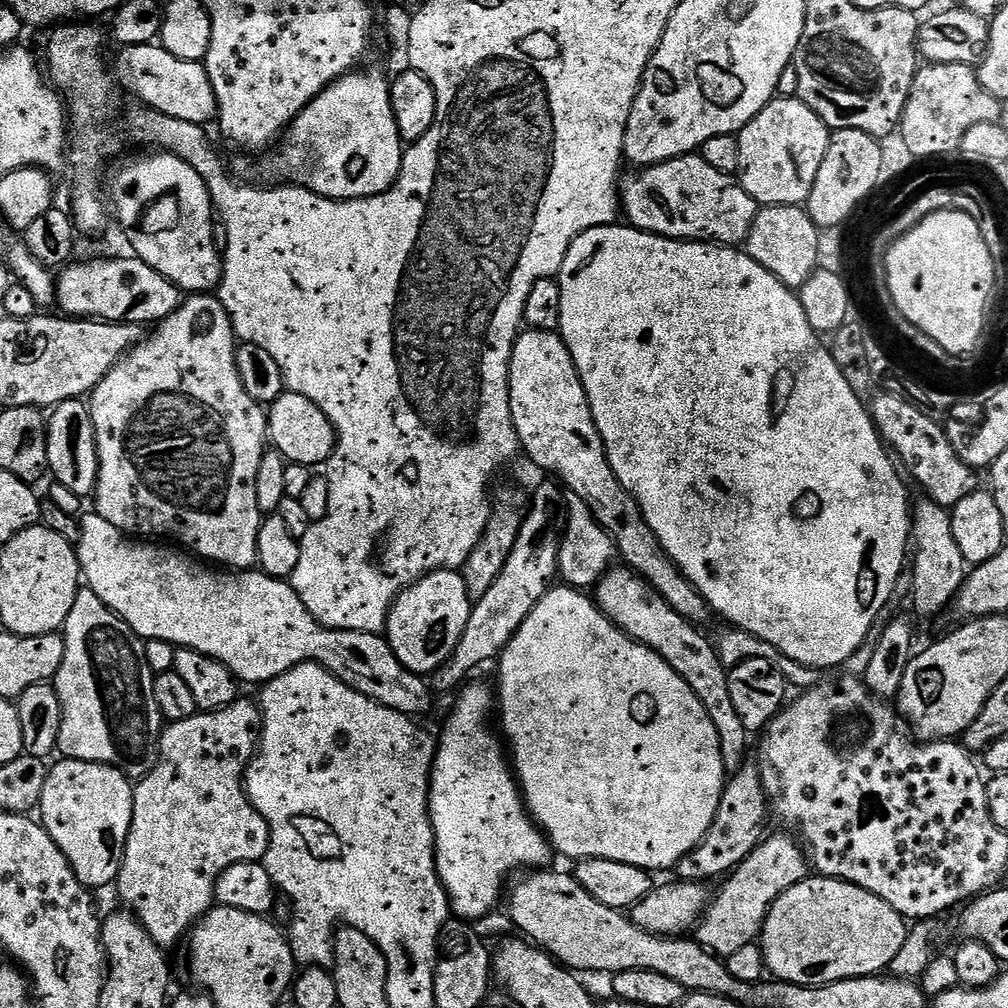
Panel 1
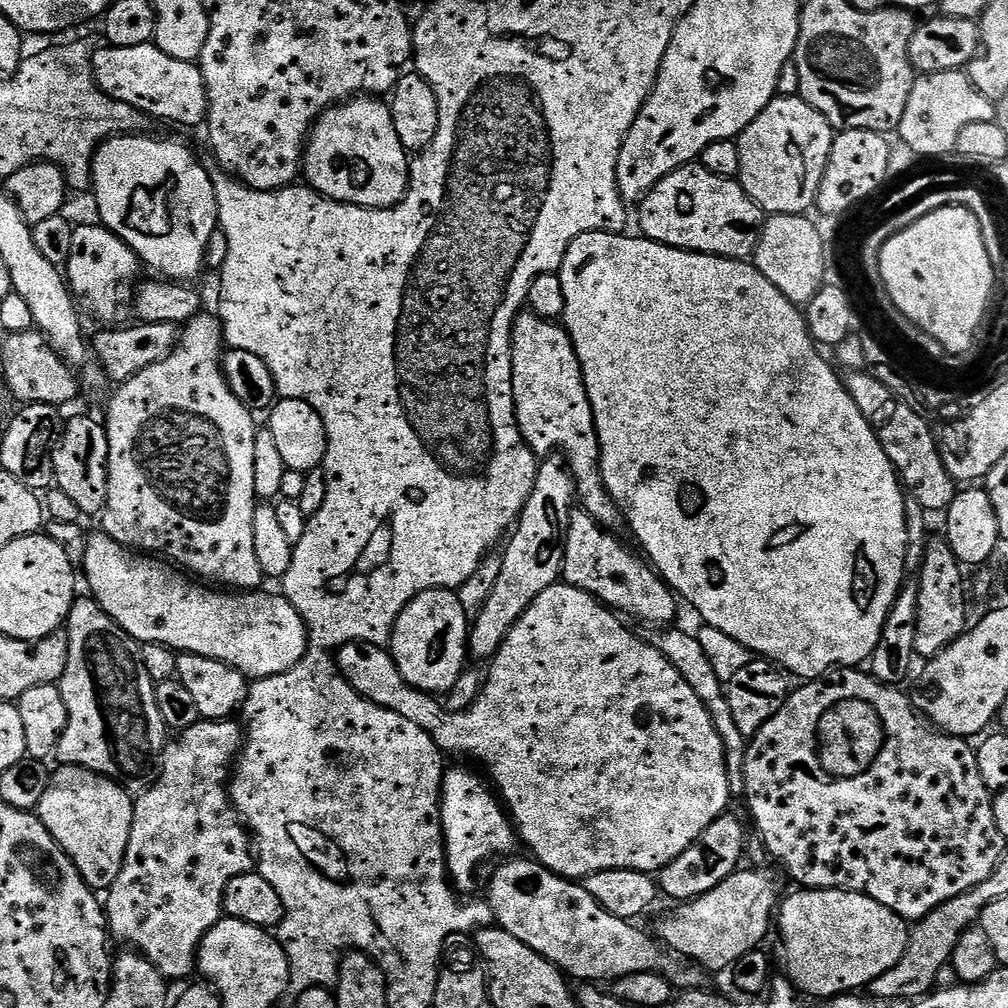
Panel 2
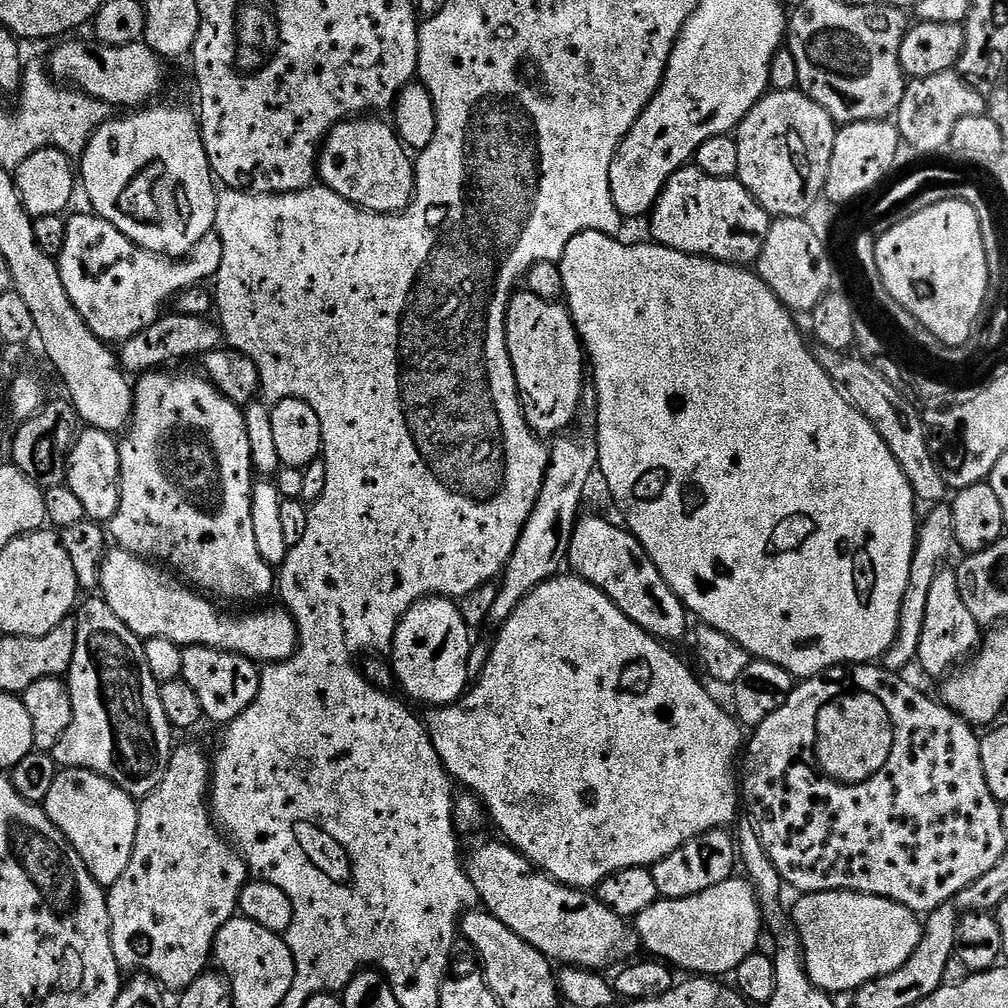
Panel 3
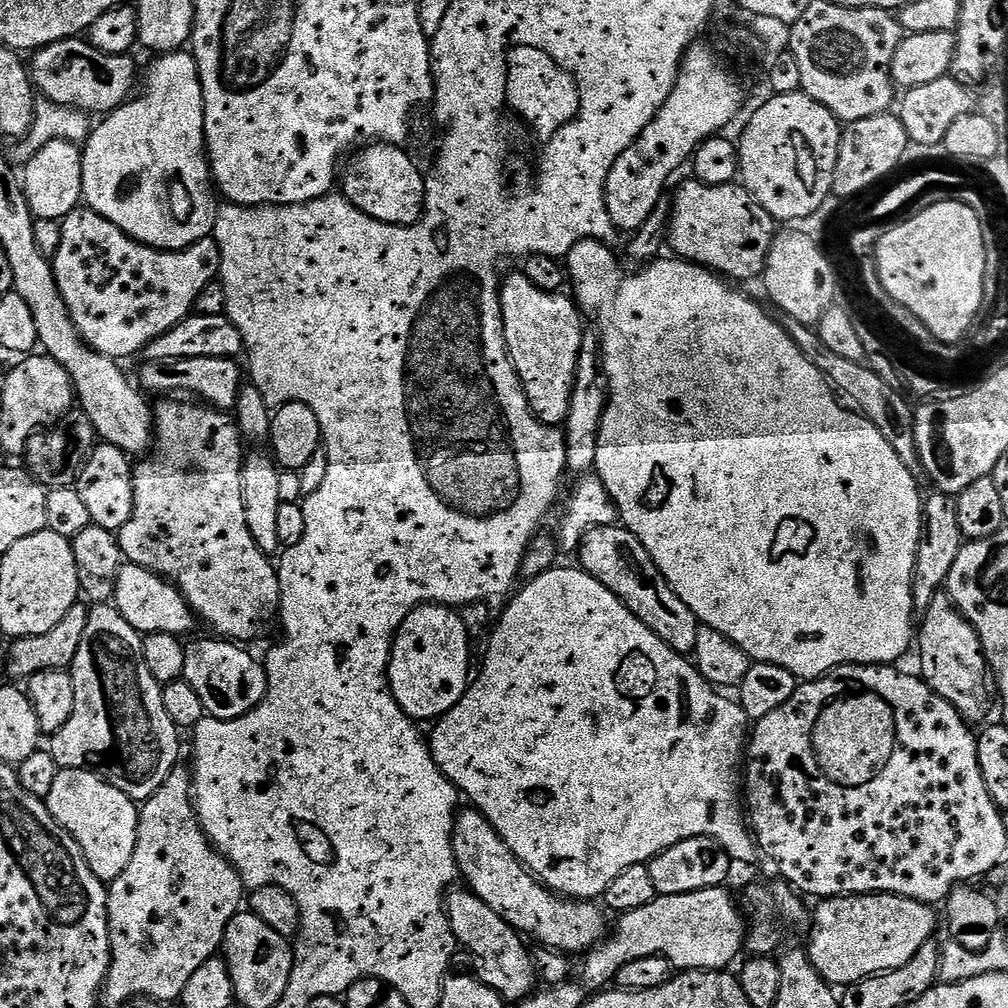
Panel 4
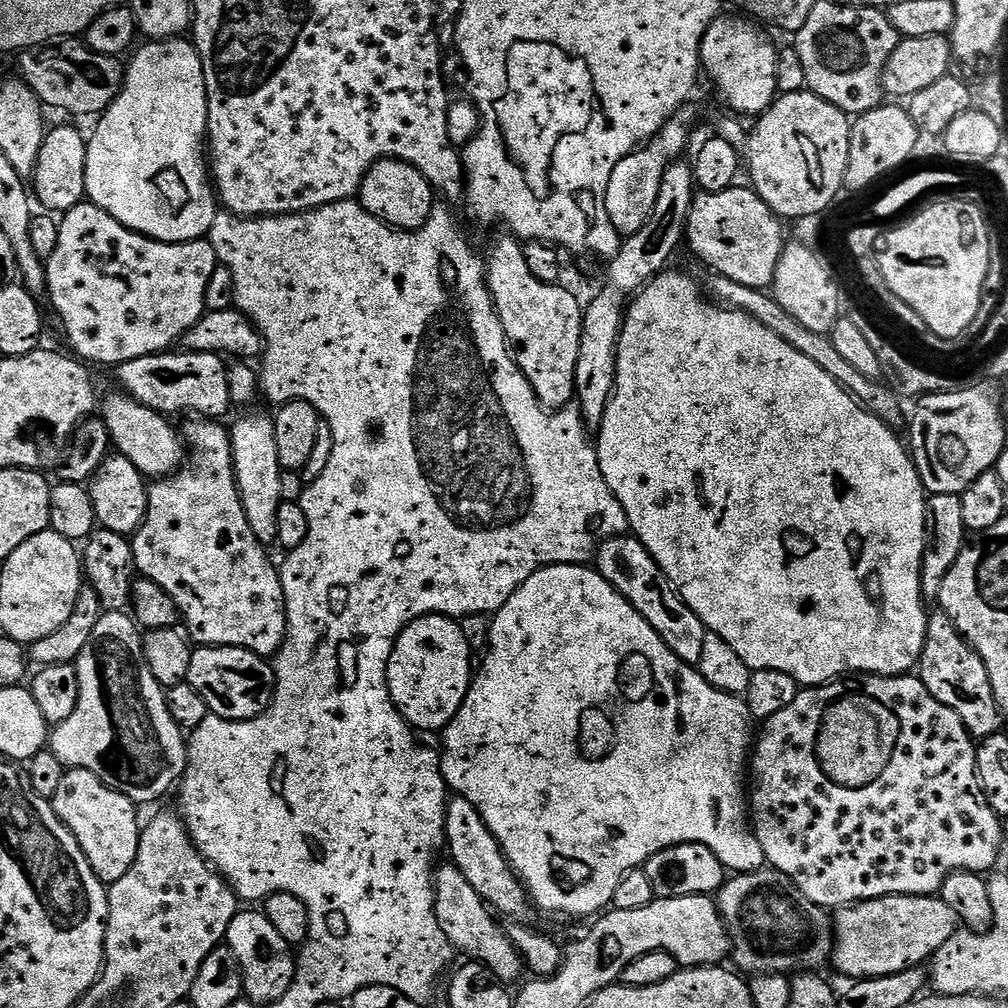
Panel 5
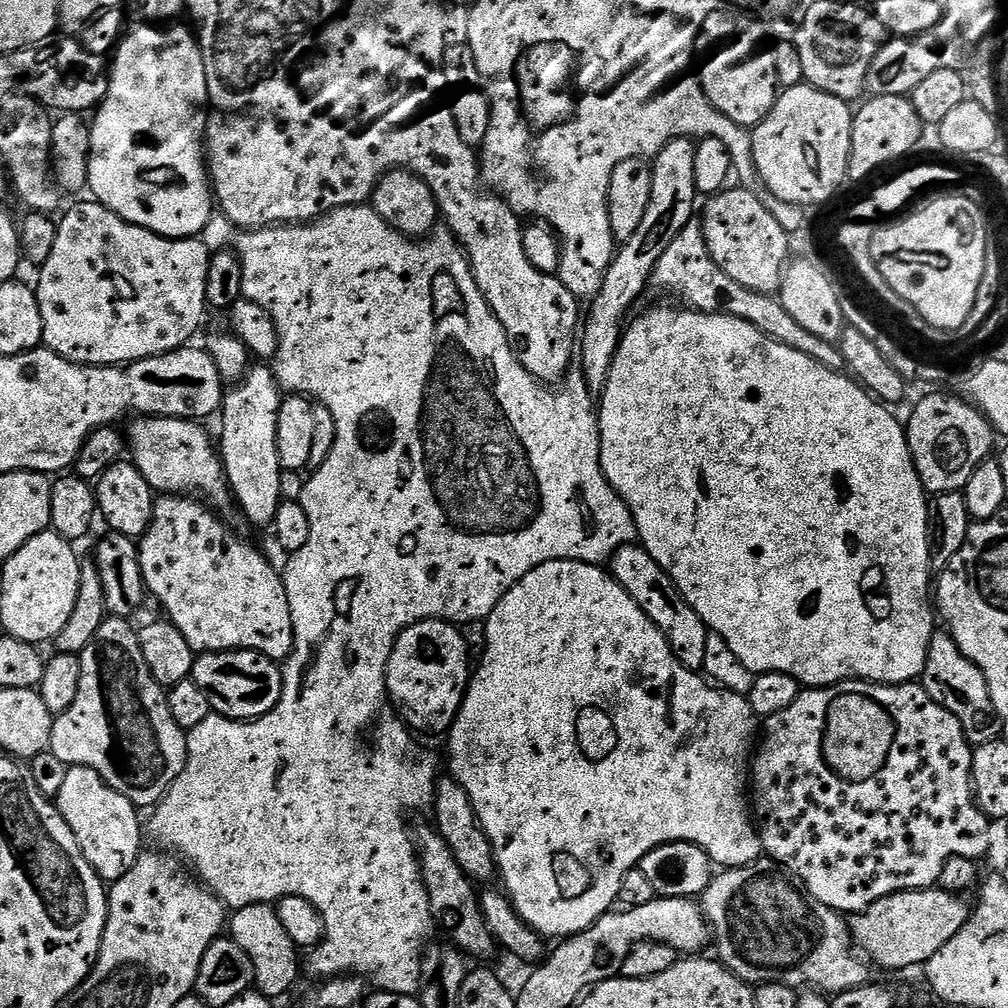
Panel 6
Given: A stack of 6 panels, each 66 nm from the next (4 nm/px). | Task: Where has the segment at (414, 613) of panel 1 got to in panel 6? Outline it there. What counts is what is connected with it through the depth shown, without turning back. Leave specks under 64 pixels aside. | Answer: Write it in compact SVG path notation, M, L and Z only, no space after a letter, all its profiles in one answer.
M420 620L411 624L402 635L396 638L396 645L388 659L388 700L397 708L399 719L408 725L409 729L420 732L447 733L456 720L458 710L464 701L470 679L470 657L464 641L463 631L457 625L446 620Z

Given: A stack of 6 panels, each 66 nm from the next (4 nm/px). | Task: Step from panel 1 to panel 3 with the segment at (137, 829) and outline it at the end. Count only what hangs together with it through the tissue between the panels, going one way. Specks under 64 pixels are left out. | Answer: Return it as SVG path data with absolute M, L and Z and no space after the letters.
M188 744L185 748L177 747L173 751L172 757L170 758L170 766L166 770L166 774L162 778L160 785L150 795L143 797L139 801L140 817L138 818L138 830L136 831L134 850L130 854L130 866L126 866L126 874L122 874L122 878L118 878L118 882L114 882L112 887L107 889L106 892L108 897L108 913L110 914L110 922L112 923L112 949L114 950L114 958L120 963L121 969L128 970L128 968L133 968L131 970L133 973L147 974L153 980L159 980L165 989L168 990L172 990L172 988L182 990L186 986L190 986L190 982L194 982L194 978L198 978L201 972L209 967L210 957L212 956L212 943L216 941L218 930L222 930L222 926L226 926L226 922L230 922L232 917L237 915L238 905L240 903L240 891L243 890L245 884L250 879L250 869L244 863L243 856L225 839L221 829L217 827L213 817L210 815L211 779L212 766L209 753L204 753L196 744Z

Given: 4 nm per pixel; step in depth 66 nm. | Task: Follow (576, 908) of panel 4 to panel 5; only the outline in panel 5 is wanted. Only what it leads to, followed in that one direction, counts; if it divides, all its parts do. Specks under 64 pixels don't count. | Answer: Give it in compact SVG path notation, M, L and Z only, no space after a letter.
M453 795L449 799L444 838L446 852L452 855L449 856L451 863L455 864L458 870L462 870L462 878L466 878L466 882L470 882L474 890L478 890L485 905L495 910L501 917L504 915L512 916L508 918L524 918L528 908L530 909L528 892L520 877L508 865L508 859L504 857L500 843L496 841L494 834L478 814L478 810L474 810L474 806L466 797Z

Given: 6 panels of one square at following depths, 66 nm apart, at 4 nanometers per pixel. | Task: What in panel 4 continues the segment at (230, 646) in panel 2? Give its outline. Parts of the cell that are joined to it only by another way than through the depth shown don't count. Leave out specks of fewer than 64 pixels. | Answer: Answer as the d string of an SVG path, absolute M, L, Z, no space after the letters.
M127 562L120 565L114 589L114 607L120 611L122 618L126 618L126 622L130 622L130 626L134 626L141 634L161 632L184 638L192 628L192 620L194 621L194 613L188 607L188 599L175 584L156 572Z

